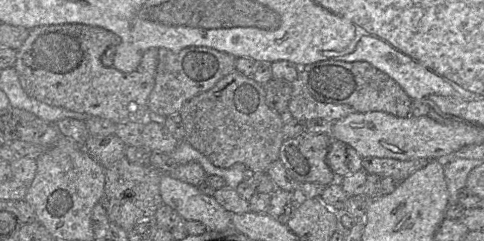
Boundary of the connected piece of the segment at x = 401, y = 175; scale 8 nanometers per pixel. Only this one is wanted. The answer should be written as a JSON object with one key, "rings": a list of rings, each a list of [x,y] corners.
{"rings":[[[365,157],[362,159],[362,170],[367,174],[378,174],[392,177],[400,182],[418,169],[426,166],[428,159],[398,160],[394,158]]]}

